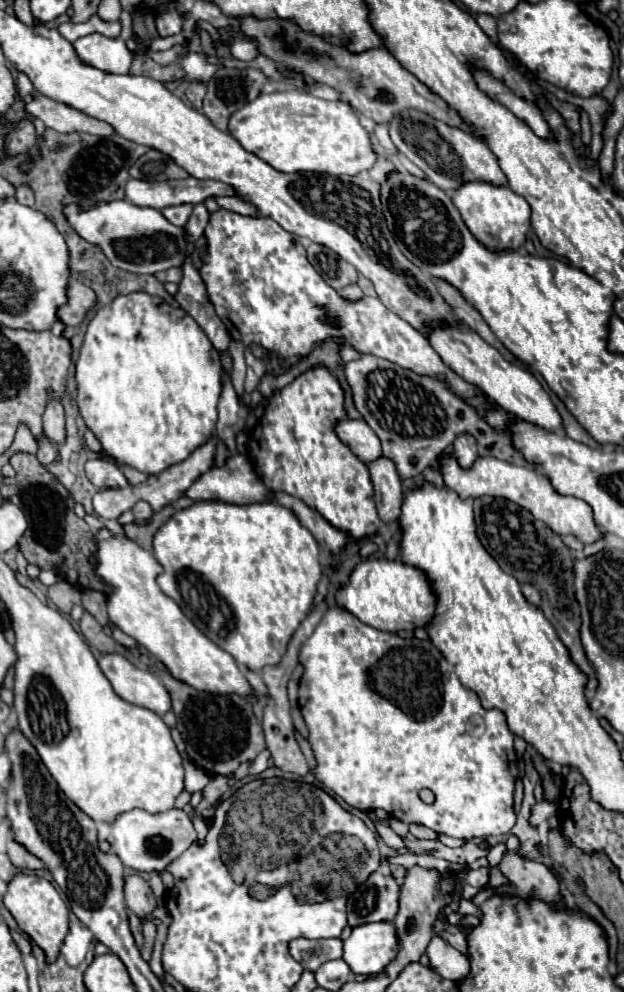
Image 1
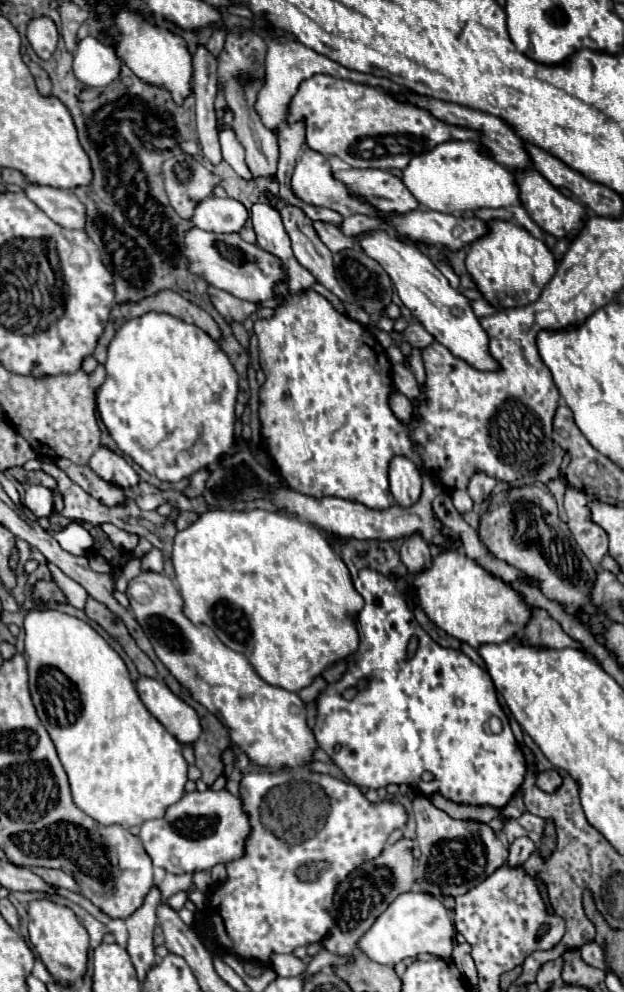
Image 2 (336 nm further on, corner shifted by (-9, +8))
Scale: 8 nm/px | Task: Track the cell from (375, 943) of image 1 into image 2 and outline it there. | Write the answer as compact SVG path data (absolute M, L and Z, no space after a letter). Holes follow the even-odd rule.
M402 893L398 895L390 907L374 921L370 931L358 941L358 949L362 949L372 961L382 965L396 965L406 957L416 957L420 953L438 955L448 959L452 953L452 937L454 937L454 923L448 915L448 909L430 893Z

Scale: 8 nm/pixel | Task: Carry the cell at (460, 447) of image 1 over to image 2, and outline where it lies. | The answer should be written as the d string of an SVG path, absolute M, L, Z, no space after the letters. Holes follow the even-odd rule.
M476 473L472 479L470 479L470 485L468 485L468 495L474 503L482 503L490 497L492 489L496 487L496 481L490 479L488 475L482 475L482 473Z

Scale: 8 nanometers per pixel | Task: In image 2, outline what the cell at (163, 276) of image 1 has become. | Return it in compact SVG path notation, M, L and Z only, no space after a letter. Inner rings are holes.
M210 287L208 289L210 293L210 299L214 303L214 307L220 311L220 315L232 323L232 321L238 321L238 323L244 323L246 317L252 315L252 311L256 311L256 305L250 303L250 301L244 301L244 299L238 299L222 289L216 289L216 287Z

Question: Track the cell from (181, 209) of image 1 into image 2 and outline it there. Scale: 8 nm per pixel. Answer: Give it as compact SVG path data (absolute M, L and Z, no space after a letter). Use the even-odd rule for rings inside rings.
M210 197L198 203L192 215L192 225L212 233L240 233L246 219L248 211L240 201Z

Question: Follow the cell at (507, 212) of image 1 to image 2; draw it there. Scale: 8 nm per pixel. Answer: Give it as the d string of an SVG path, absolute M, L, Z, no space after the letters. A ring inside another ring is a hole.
M490 221L488 233L470 243L466 269L476 283L476 289L492 307L524 307L534 303L540 297L544 285L554 277L556 259L546 243L532 237L526 229L506 221ZM498 291L506 295L504 301L496 299Z

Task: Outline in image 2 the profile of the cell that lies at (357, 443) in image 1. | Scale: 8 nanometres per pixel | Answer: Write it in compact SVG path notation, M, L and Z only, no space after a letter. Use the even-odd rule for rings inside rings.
M396 455L390 463L390 491L400 507L410 507L418 501L422 477L414 463L406 457Z

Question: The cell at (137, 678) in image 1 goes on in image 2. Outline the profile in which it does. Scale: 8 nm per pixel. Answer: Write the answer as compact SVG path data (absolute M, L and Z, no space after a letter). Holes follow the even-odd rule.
M140 677L136 689L146 709L180 743L192 745L200 737L200 721L196 711L190 705L186 705L182 699L178 699L160 679Z

